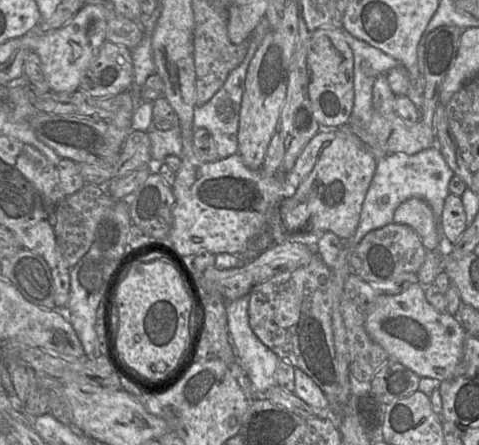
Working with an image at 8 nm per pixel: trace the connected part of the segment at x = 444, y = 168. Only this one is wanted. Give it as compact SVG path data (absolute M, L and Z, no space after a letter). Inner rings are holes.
M437 146L415 154L386 154L378 159L374 176L362 204L356 232L351 240L344 241L348 243L350 251L354 251L368 232L392 223L396 208L411 197L425 200L439 222L445 199L450 194L448 186L453 175Z

